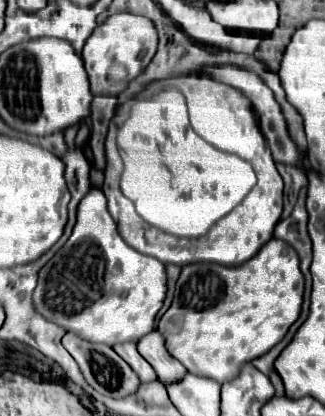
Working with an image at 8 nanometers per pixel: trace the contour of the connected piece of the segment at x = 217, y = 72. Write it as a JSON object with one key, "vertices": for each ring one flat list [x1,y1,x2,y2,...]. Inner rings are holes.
{"vertices":[[208,65,208,67,202,69,202,73,208,75,210,79,214,79,214,81,220,81,220,83,226,83,230,87,236,87,238,91,242,91,252,101,254,113,256,113,256,117,260,121,260,129,262,129,262,133,264,133,264,137,266,137,266,141,268,141,268,145,272,149,272,155,274,155,274,159,278,163,290,163,292,165,292,163,300,161,300,153,294,147,294,143,292,143,292,139,290,139,290,135,286,131,286,121,284,121,284,115,280,111,280,105,276,103,270,87,256,73,246,71,244,67,238,67,238,65]]}

